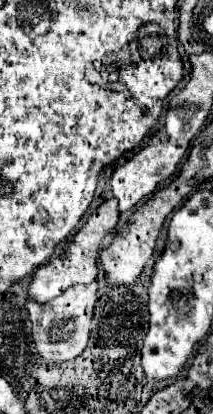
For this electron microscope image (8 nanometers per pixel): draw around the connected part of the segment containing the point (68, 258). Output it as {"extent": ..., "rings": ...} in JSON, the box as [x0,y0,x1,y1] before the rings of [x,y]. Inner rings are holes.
{"extent":[26,198,118,302],"rings":[[[110,198],[106,202],[102,202],[86,220],[86,224],[68,240],[68,246],[64,250],[62,256],[58,258],[52,258],[50,262],[42,264],[34,274],[32,274],[32,280],[28,284],[28,292],[26,292],[26,298],[28,300],[36,300],[36,302],[48,302],[56,296],[60,296],[64,290],[68,290],[70,286],[74,284],[90,284],[96,280],[98,276],[98,266],[96,266],[96,258],[98,258],[98,252],[100,252],[100,240],[110,232],[114,230],[114,226],[118,224],[118,200],[116,198]]]}

